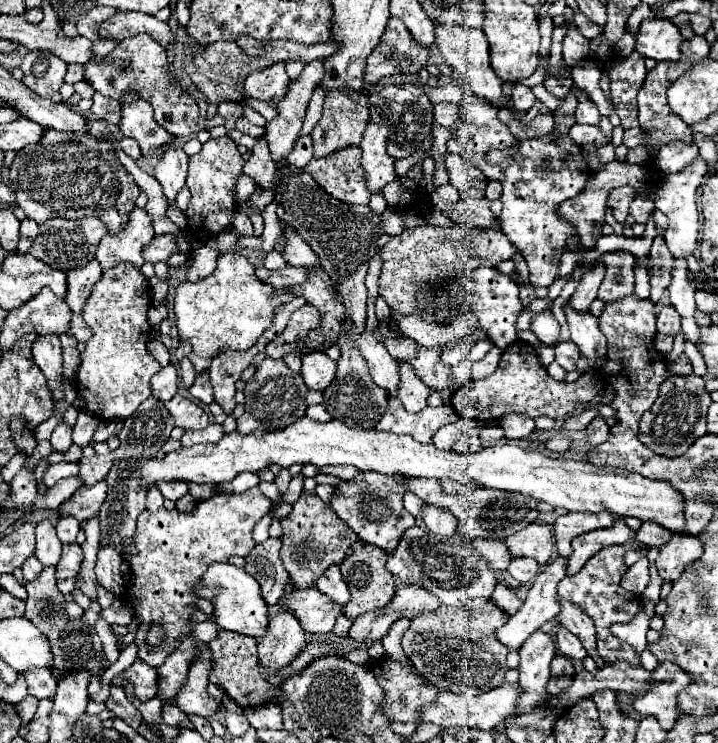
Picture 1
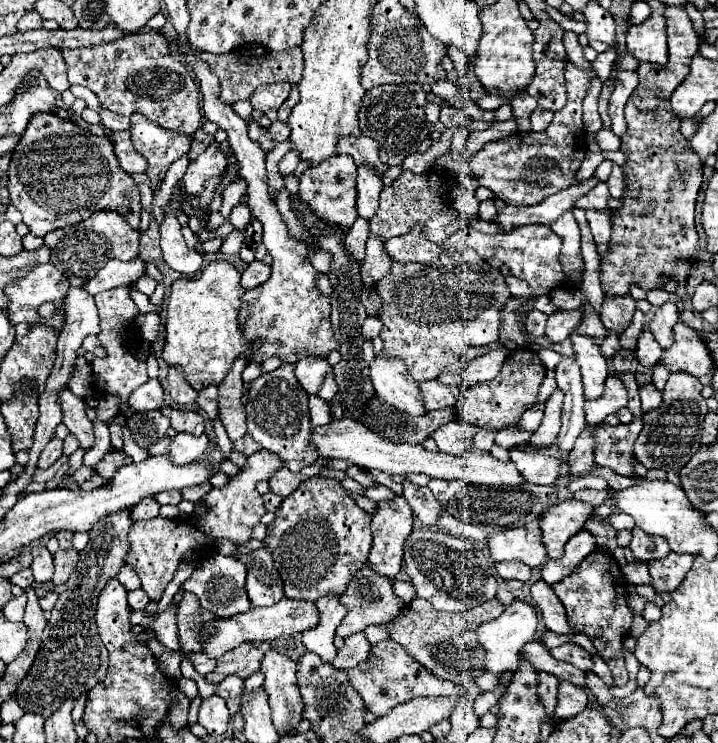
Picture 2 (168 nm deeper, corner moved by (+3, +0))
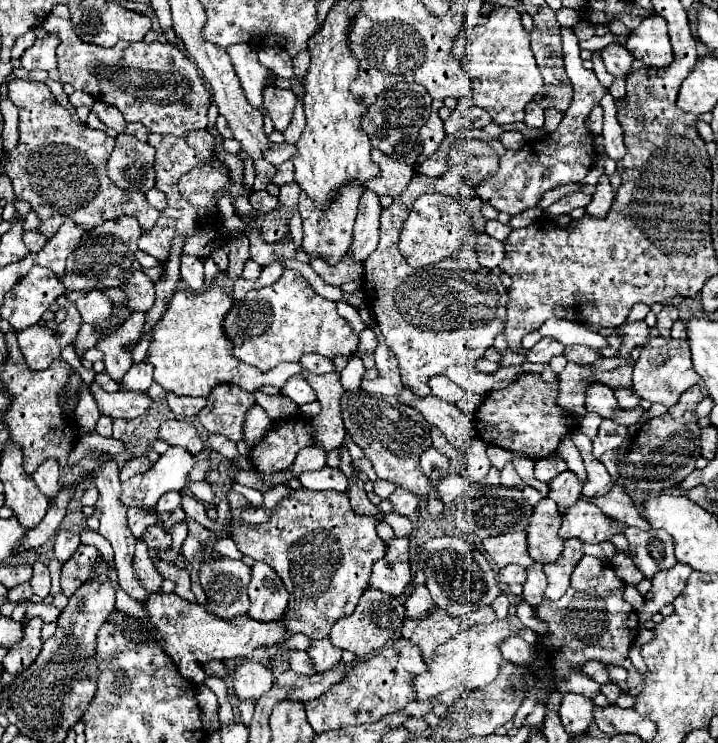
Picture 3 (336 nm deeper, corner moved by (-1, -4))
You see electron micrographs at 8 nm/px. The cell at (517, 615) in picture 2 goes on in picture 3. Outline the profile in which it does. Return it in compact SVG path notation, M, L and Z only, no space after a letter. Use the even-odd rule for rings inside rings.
M495 620L491 624L477 624L471 630L465 630L451 638L447 644L439 646L435 652L433 660L425 660L429 672L419 674L415 678L415 688L419 698L417 700L427 700L431 696L441 694L443 690L455 688L455 686L469 686L469 688L483 688L489 682L493 682L499 676L501 664L503 664L503 654L499 650L499 644L513 636L513 620Z

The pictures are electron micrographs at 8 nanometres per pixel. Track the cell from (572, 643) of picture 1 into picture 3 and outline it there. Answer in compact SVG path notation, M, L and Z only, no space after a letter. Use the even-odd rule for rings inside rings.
M589 660L589 662L581 664L579 670L581 670L583 674L587 674L589 678L593 678L597 684L607 684L607 682L611 682L609 676L607 676L607 672L605 672L605 664L601 664L601 662L597 662L597 660Z

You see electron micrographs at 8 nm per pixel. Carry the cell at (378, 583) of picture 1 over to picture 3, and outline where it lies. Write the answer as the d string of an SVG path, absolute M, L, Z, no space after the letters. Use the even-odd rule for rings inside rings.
M367 588L361 594L359 604L355 606L353 614L349 614L349 616L345 616L345 618L341 618L333 624L329 638L341 650L351 650L359 658L363 658L365 654L369 654L373 650L379 650L385 644L389 644L391 640L395 640L393 636L399 632L399 626L401 626L403 618L405 618L405 606L399 598L389 596L385 592L379 592L379 590L373 590L373 588Z

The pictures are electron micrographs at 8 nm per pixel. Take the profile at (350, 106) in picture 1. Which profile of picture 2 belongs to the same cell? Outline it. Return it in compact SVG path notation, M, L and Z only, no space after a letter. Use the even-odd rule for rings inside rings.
M367 136L341 138L339 144L337 144L337 152L353 156L357 166L371 166L373 170L377 170L381 174L381 178L389 170L389 166L379 160L379 154L377 154L379 146L377 146L377 142L373 138L367 138Z

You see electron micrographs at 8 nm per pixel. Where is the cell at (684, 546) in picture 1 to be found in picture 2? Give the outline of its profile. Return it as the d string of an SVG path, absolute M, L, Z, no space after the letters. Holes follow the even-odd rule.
M671 552L667 558L649 562L651 586L655 592L673 592L685 578L693 564L691 554L675 554Z

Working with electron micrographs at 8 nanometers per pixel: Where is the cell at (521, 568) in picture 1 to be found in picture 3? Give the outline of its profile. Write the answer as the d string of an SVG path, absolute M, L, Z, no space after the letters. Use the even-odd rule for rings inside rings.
M509 564L509 566L499 570L499 582L503 582L503 584L513 584L513 582L523 584L525 578L527 578L527 570L523 566Z

